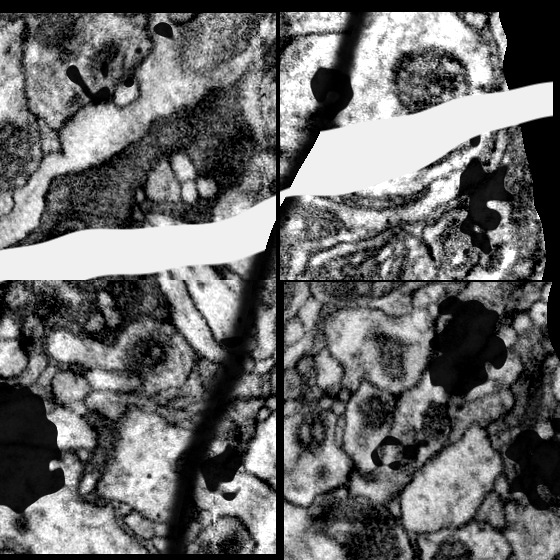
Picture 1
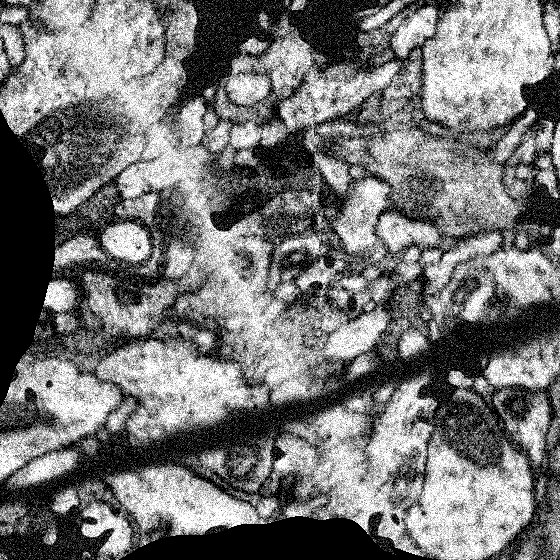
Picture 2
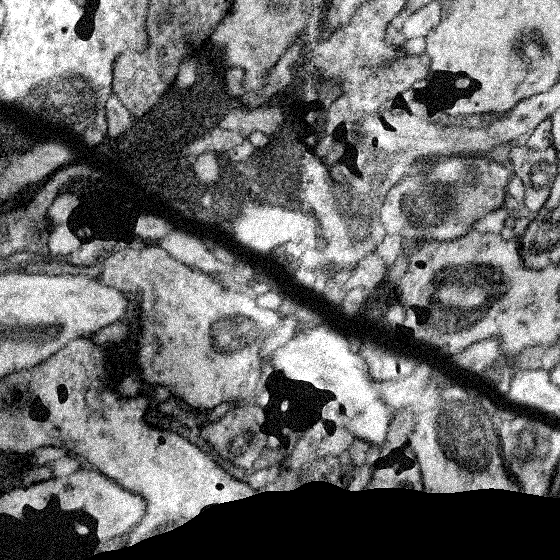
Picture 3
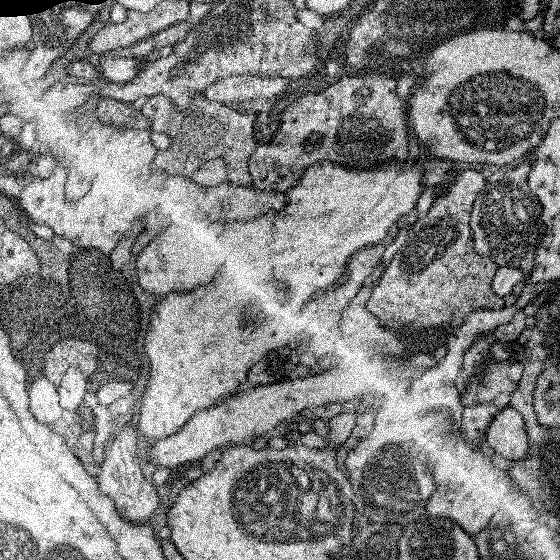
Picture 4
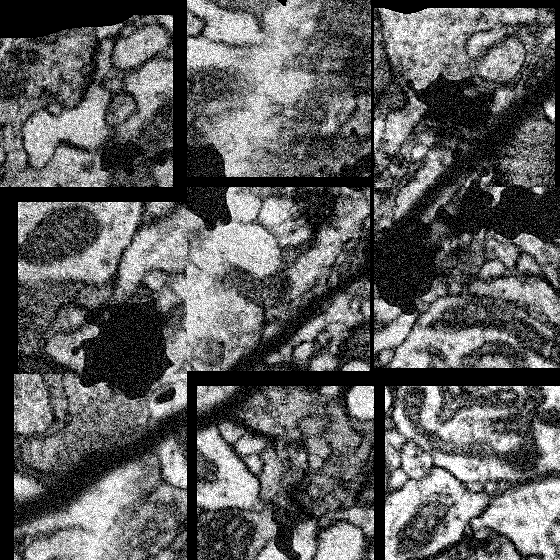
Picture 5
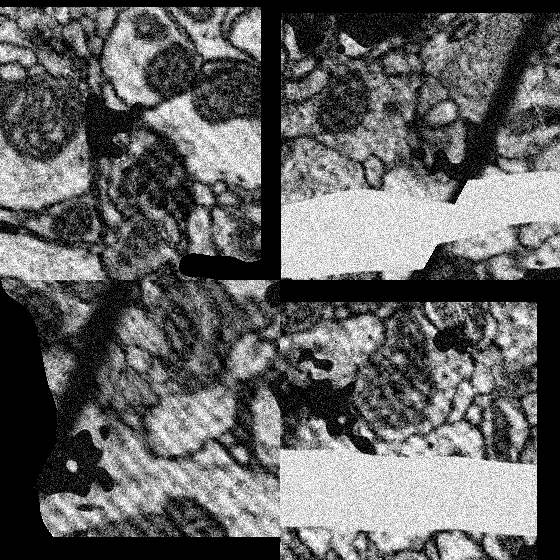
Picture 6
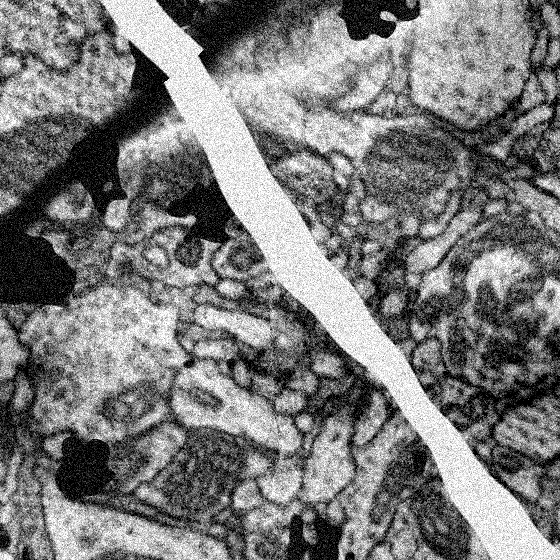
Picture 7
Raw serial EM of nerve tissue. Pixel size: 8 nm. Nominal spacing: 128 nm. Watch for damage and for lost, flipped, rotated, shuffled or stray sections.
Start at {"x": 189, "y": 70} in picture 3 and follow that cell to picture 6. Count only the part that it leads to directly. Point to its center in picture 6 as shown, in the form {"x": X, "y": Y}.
{"x": 446, "y": 113}

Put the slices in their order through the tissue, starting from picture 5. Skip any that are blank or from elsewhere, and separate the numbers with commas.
5, 7, 2, 3, 1, 6, 4

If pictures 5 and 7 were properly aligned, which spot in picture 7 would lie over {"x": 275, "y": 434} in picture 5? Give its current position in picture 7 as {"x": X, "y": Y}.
{"x": 266, "y": 365}

